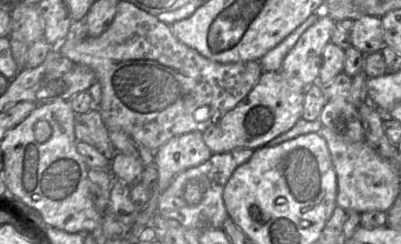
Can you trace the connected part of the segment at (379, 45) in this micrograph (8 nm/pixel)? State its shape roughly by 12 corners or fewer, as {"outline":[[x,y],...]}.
{"outline":[[382,19],[355,20],[352,46],[364,55],[385,46]]}

